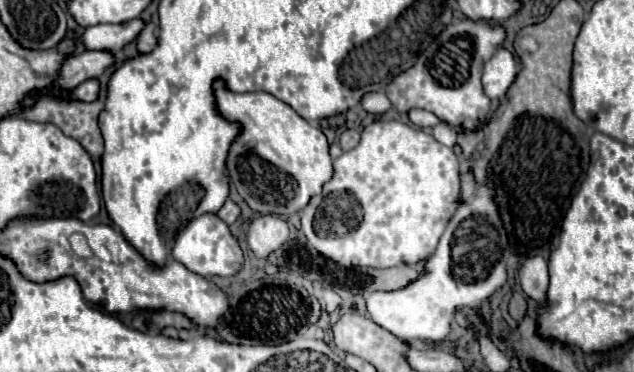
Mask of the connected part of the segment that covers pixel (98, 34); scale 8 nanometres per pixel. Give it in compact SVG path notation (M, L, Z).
M138 18L122 24L96 24L88 26L80 40L86 50L120 50L134 40L142 28L144 22Z

